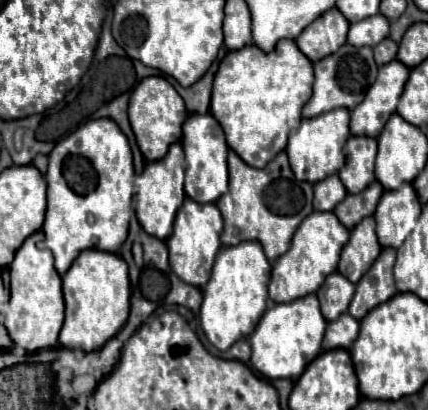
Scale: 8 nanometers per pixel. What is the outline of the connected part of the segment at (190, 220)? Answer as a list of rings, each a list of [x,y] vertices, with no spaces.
[[[186,199],[180,207],[172,237],[166,239],[169,252],[169,266],[172,271],[186,283],[194,287],[204,287],[210,279],[210,271],[214,265],[214,257],[220,249],[222,235],[222,215],[214,203],[196,203],[194,199]]]

